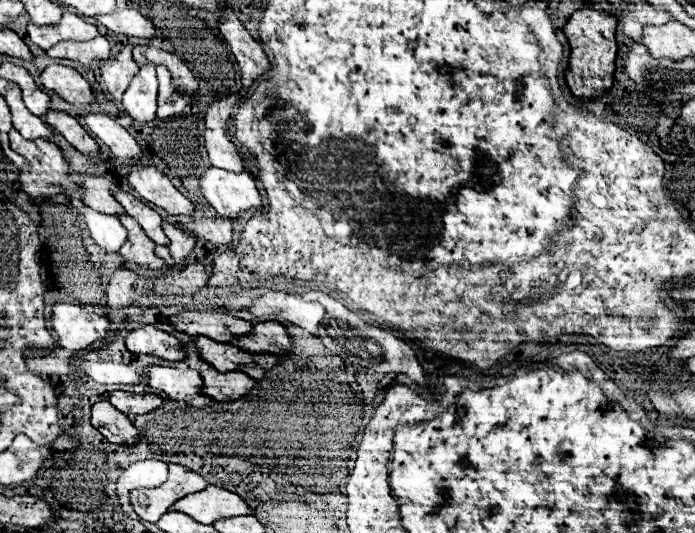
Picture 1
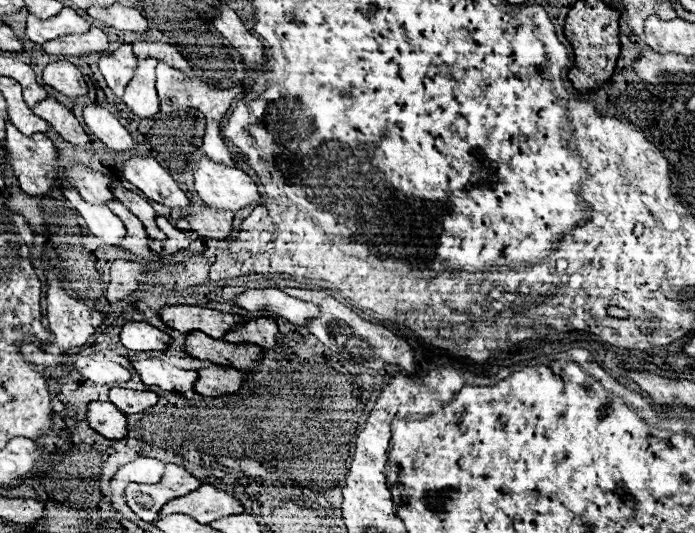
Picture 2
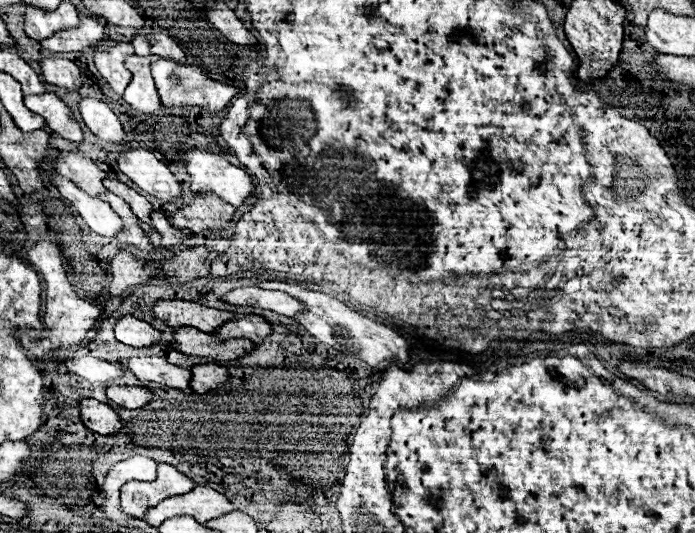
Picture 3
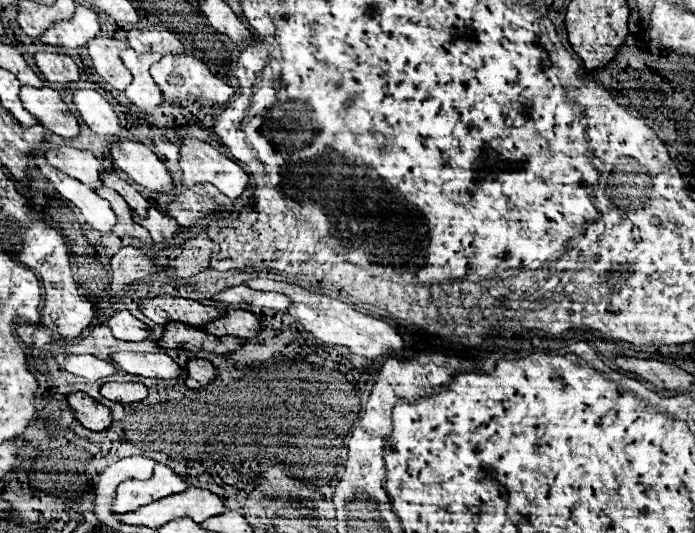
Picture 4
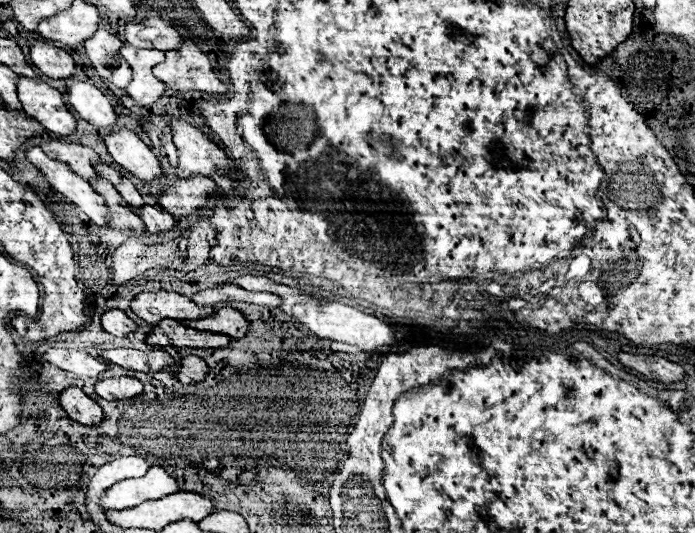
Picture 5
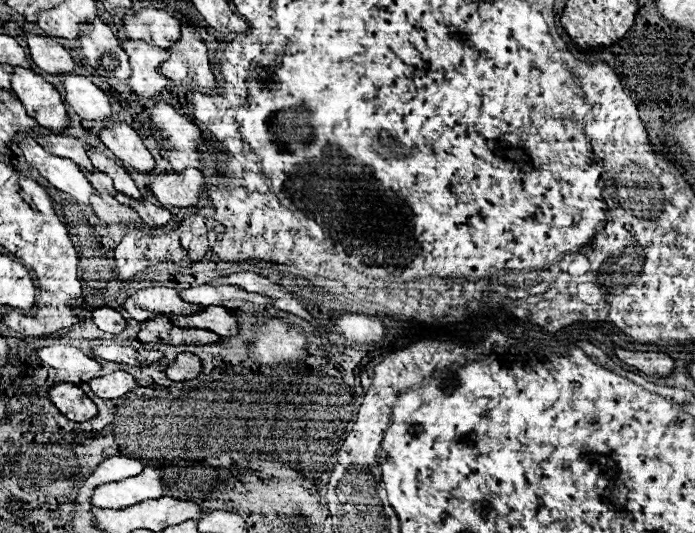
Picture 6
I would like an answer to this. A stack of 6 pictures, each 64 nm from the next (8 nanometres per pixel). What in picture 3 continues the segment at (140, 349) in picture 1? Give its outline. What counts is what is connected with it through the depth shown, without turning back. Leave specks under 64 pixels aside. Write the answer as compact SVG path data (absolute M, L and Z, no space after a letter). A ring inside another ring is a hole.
M126 314L116 322L114 334L116 334L116 340L120 340L128 346L134 346L134 348L152 346L152 344L162 342L162 334L156 328L152 328L150 324L134 318L132 314Z

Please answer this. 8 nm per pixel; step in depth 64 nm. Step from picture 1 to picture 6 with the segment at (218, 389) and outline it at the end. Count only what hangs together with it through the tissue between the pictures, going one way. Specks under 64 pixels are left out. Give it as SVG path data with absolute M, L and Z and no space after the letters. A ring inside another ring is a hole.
M182 352L164 368L164 374L174 382L192 380L200 374L200 360L190 352Z

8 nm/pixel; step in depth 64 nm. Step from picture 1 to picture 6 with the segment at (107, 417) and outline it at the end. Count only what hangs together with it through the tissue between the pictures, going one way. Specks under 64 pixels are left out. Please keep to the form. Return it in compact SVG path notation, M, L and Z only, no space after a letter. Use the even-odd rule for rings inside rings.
M58 382L50 386L50 400L52 404L70 420L84 422L96 416L96 404L74 384Z

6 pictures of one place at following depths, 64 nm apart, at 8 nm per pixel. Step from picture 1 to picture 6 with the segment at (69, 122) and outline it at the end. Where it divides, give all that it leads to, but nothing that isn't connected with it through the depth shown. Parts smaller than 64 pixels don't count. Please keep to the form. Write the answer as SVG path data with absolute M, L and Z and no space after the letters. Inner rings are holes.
M14 68L12 90L18 94L30 118L40 126L60 132L68 126L68 114L58 90L28 68Z

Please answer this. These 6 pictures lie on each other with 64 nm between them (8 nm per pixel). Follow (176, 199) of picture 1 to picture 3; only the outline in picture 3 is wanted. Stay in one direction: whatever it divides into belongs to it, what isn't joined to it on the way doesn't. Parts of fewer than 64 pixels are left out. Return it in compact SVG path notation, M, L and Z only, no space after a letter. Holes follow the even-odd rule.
M126 148L126 152L118 156L118 168L150 196L164 202L182 196L174 174L146 148Z

